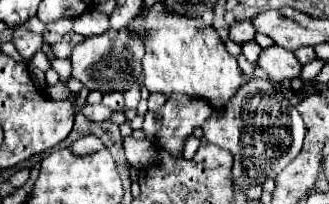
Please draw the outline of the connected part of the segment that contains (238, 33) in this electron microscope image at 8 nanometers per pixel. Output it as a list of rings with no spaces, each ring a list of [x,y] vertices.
[[[234,21],[230,25],[230,41],[238,43],[238,45],[242,45],[246,41],[252,41],[254,35],[256,35],[256,29],[254,29],[252,21],[242,21],[242,23]]]

